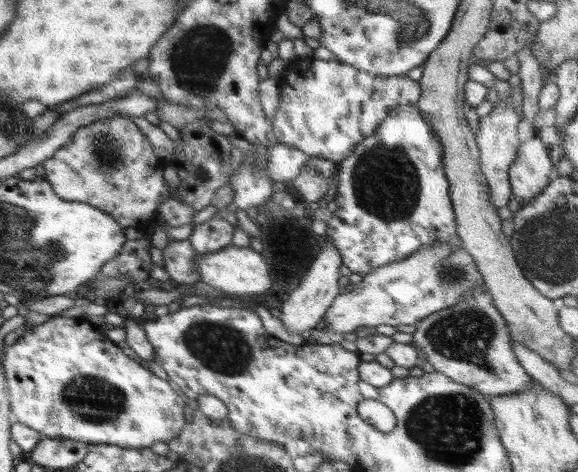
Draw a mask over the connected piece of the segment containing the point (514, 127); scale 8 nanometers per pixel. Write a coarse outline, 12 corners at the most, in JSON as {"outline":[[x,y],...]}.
{"outline":[[512,97],[478,120],[480,170],[494,207],[512,196],[520,116]]}

